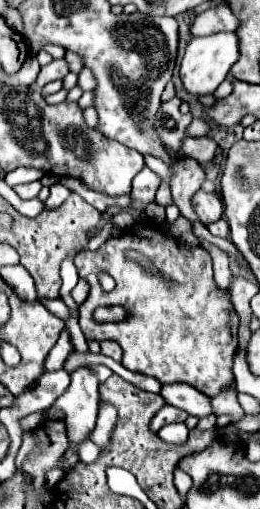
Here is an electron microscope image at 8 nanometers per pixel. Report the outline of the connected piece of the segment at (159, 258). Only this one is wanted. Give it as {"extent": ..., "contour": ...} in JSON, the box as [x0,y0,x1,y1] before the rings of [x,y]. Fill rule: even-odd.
{"extent":[74,221,238,397],"contour":[[[142,221],[132,229],[126,229],[120,237],[108,239],[100,249],[90,251],[84,249],[74,259],[76,269],[80,269],[80,277],[90,283],[90,299],[94,299],[94,307],[100,305],[122,305],[128,309],[128,319],[122,323],[96,323],[98,333],[96,339],[112,339],[116,341],[122,351],[122,365],[134,373],[142,373],[148,377],[158,379],[160,383],[188,383],[198,391],[206,393],[208,397],[220,395],[224,389],[234,387],[234,373],[232,373],[232,359],[238,349],[238,314],[236,313],[230,291],[222,291],[212,277],[212,259],[208,251],[202,247],[186,249],[178,239],[170,239],[162,235],[162,231],[150,223]],[[128,251],[144,253],[150,263],[160,271],[158,275],[148,273],[142,265],[128,259]],[[98,271],[106,271],[114,277],[116,287],[112,291],[104,291],[96,279]]]}

